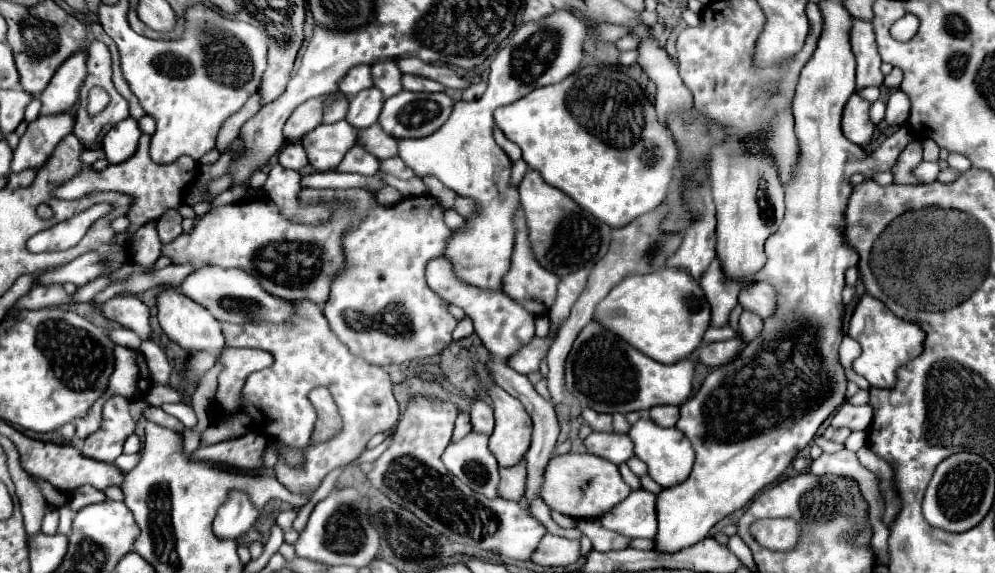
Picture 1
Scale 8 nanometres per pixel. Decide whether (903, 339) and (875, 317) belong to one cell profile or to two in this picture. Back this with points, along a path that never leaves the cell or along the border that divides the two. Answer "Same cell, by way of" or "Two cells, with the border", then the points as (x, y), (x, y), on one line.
Same cell, by way of (886, 336)

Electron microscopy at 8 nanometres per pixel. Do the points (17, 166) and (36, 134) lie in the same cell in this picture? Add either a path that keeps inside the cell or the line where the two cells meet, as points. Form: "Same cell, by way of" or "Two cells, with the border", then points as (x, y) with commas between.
Same cell, by way of (26, 148)

